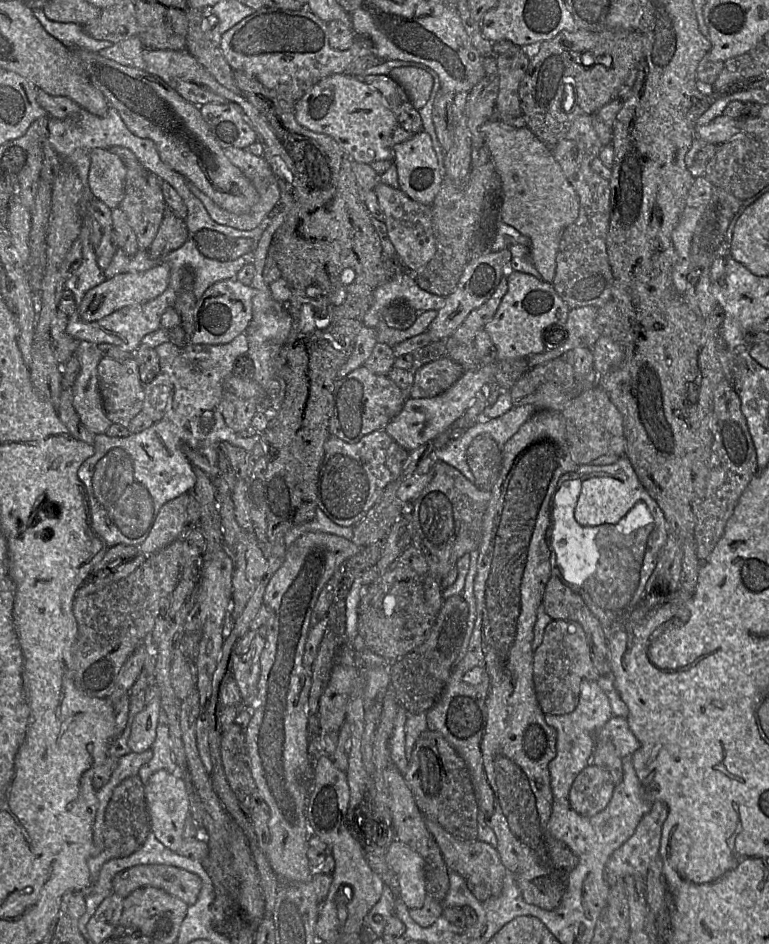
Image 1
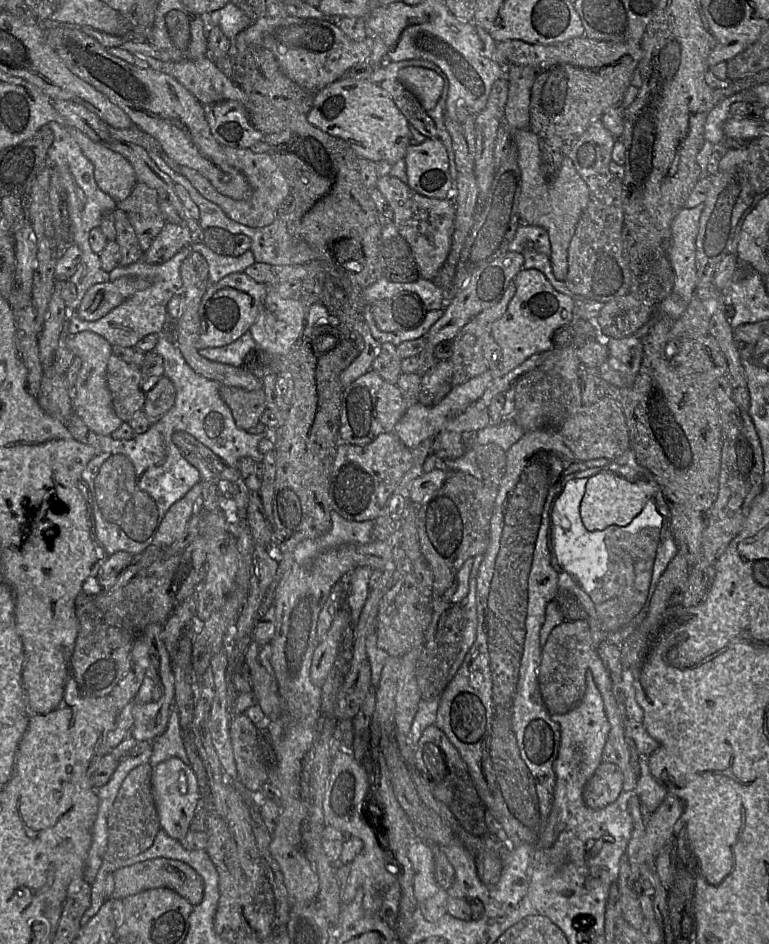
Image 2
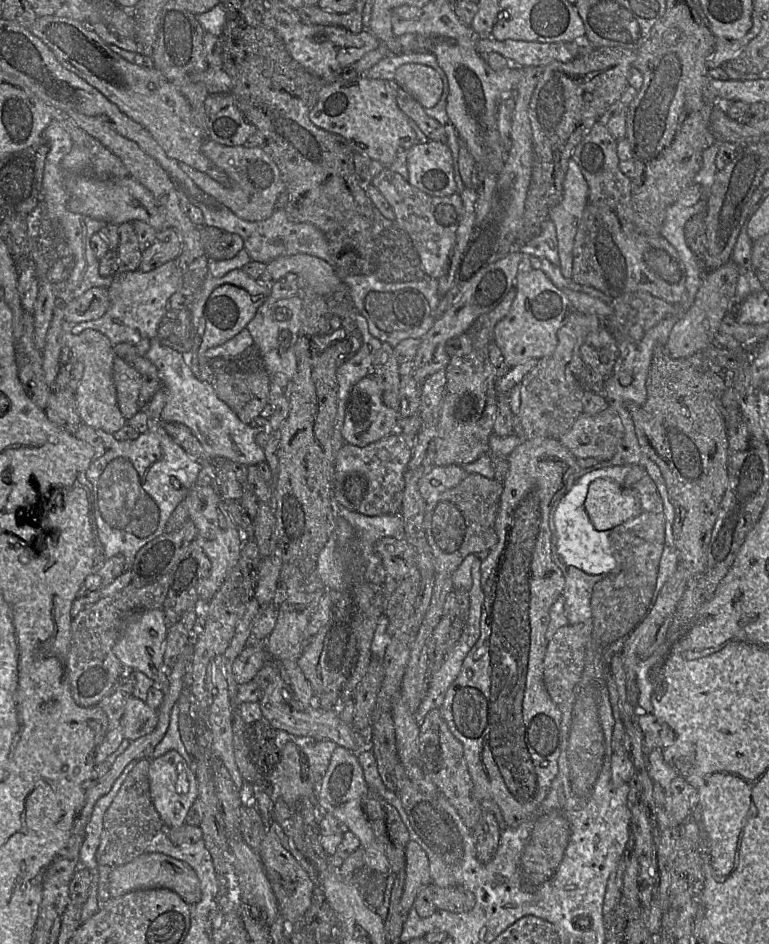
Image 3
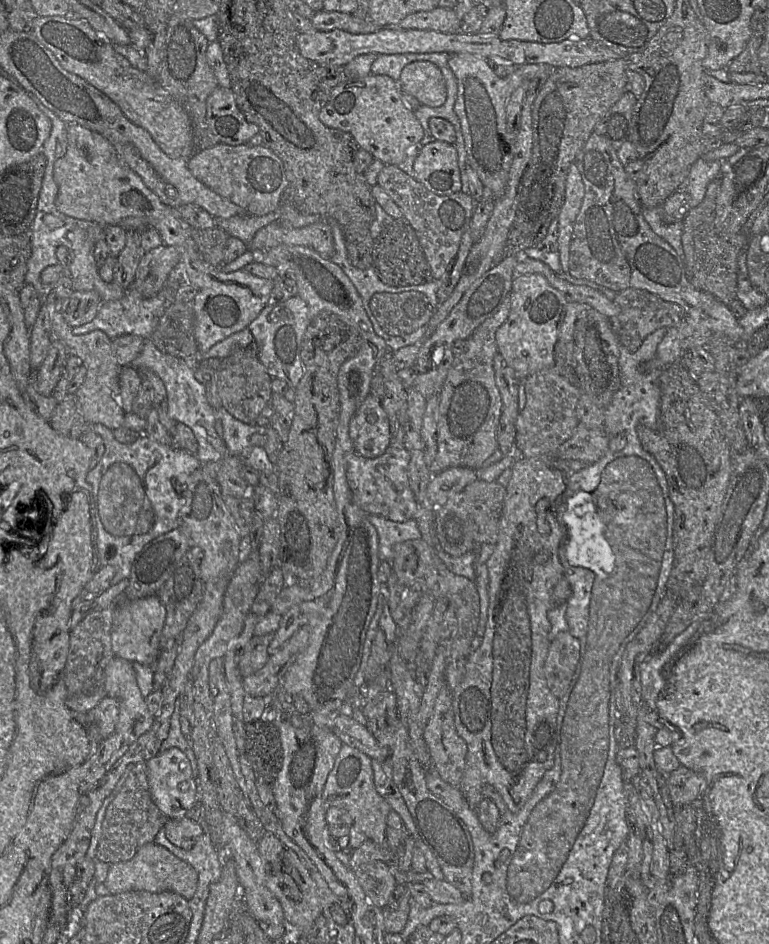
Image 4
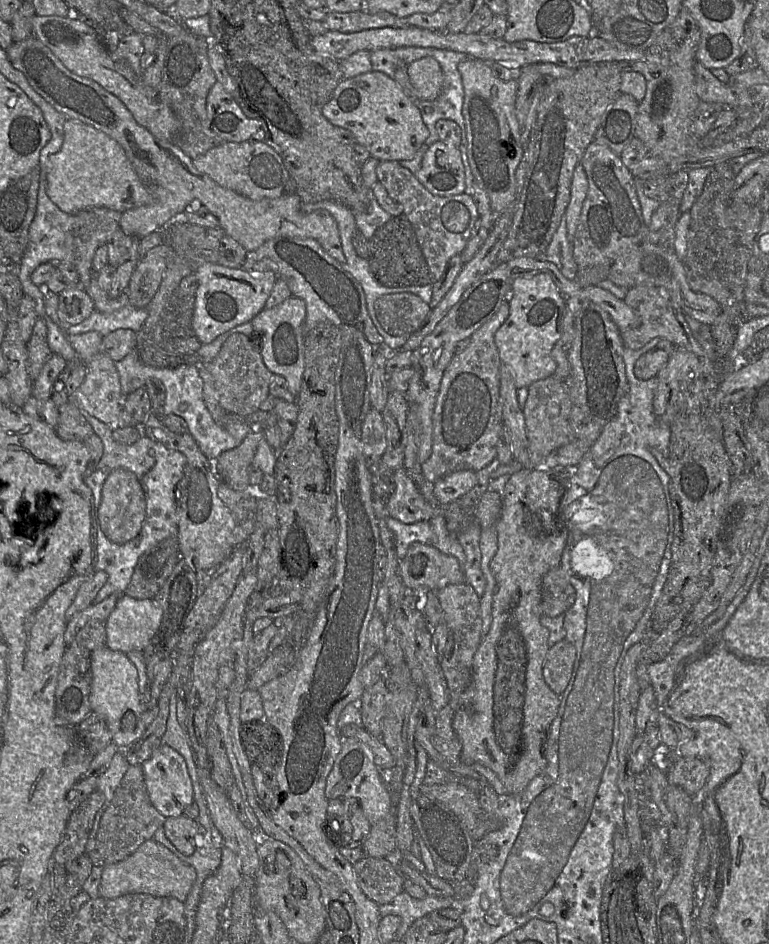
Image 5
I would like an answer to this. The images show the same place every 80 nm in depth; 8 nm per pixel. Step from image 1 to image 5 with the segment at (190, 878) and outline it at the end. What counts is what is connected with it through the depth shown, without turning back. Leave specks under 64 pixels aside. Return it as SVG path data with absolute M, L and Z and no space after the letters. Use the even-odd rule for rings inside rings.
M151 838L124 860L103 867L99 896L117 898L125 894L149 894L174 897L184 903L196 878L197 873L192 866L182 862L168 848Z

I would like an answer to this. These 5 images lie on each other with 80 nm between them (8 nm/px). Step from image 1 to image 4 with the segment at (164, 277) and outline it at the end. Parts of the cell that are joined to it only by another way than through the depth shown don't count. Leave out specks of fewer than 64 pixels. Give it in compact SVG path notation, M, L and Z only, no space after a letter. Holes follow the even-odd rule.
M75 291L59 302L64 321L71 327L90 322L97 314L102 300L95 291Z

